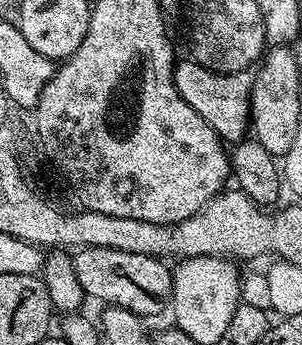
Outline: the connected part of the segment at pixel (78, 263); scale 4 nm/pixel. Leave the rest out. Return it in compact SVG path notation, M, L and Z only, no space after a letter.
M86 246L75 251L72 263L78 284L89 299L97 298L103 304L121 306L141 316L160 314L172 305L173 271L167 261L138 252Z

